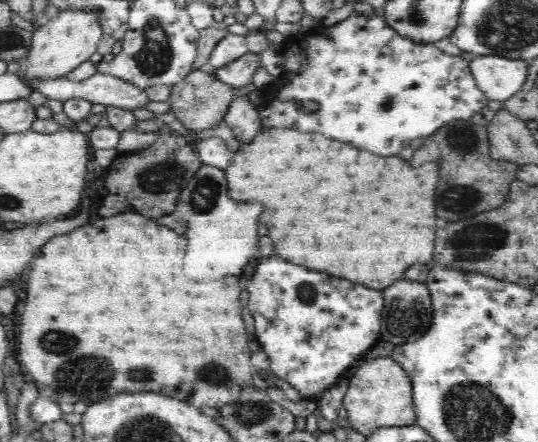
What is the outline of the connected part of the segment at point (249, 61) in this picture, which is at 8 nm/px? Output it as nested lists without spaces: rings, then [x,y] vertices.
[[[248,52],[234,62],[215,69],[216,77],[232,87],[242,87],[246,91],[251,90],[252,76],[260,67],[260,62],[258,53]]]

